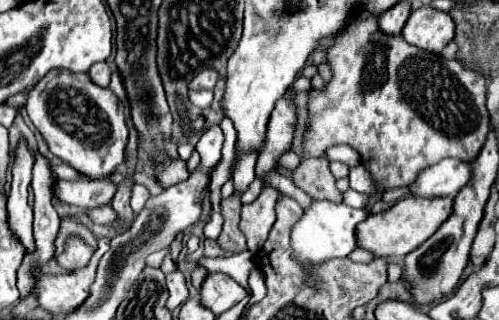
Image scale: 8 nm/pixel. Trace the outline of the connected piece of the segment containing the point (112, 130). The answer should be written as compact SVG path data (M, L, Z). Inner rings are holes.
M106 62L94 64L88 74L66 78L58 78L58 70L54 70L54 74L42 78L42 82L38 82L38 86L28 92L26 112L36 130L46 140L48 150L88 180L108 178L126 158L128 126L124 120L124 104L110 88L106 88L110 84L110 76L112 70ZM48 82L60 82L60 86L48 92Z

